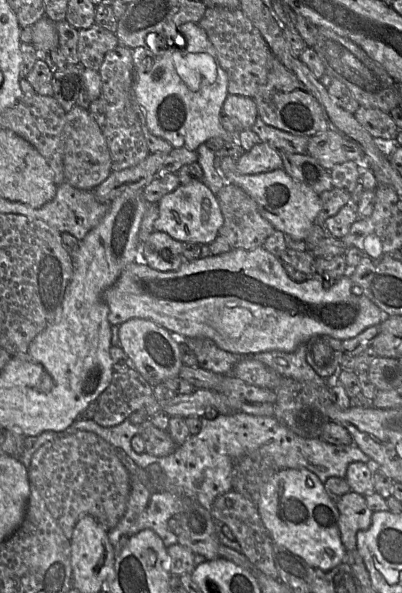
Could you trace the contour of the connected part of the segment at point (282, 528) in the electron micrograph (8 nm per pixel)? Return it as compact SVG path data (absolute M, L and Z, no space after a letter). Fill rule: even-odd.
M305 468L277 471L261 488L256 507L273 542L303 558L315 569L328 571L346 562L339 531L336 499L325 490L323 482Z

